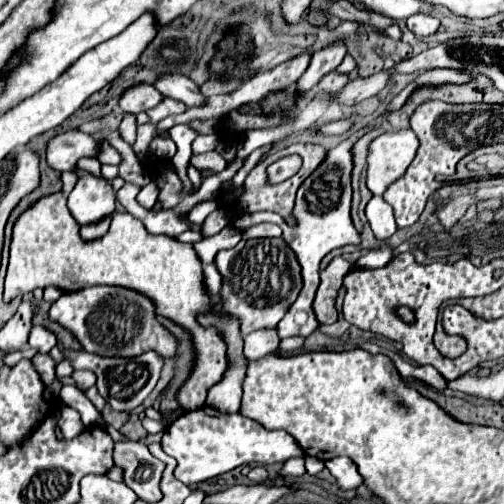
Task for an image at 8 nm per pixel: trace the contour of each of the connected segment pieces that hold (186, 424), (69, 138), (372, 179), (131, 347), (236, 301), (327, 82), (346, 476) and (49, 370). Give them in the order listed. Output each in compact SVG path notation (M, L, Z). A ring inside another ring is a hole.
M203 406L193 412L183 412L171 426L165 428L161 440L163 452L177 460L175 478L187 486L195 486L203 480L225 474L241 464L275 464L289 458L305 456L301 446L285 430L267 430L265 426L249 420L241 414L225 414L211 406Z
M67 130L47 142L45 156L51 168L71 170L81 156L97 156L97 140L79 130Z
M409 128L383 132L369 144L367 186L375 196L381 196L387 186L403 176L417 152L419 140Z
M91 286L61 294L61 298L49 308L49 320L67 328L79 340L81 348L93 354L133 358L147 350L155 350L165 358L173 358L179 340L157 320L155 310L155 302L137 290L119 286Z
M283 238L241 240L235 248L221 250L215 256L215 266L223 276L219 304L223 310L239 318L243 336L255 330L275 328L303 286L301 266L295 252L285 244Z
M331 70L331 72L327 72L327 74L321 78L321 82L317 84L317 90L325 90L325 92L339 90L339 88L343 88L347 82L349 82L349 76L347 76L347 74L341 74L341 72L337 72L337 70Z
M345 456L331 458L331 460L325 462L325 466L337 478L339 488L343 488L343 490L355 490L355 488L359 488L363 484L363 476L359 474L355 462L345 458Z
M37 354L37 356L33 356L31 362L33 362L35 370L39 372L43 384L51 386L55 382L55 362L53 362L53 358L49 354Z

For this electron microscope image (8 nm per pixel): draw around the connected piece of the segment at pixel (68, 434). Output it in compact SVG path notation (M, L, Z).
M65 406L65 408L61 410L59 428L61 428L61 432L63 432L63 438L73 438L73 436L81 434L85 426L83 426L83 422L81 422L81 418L79 418L79 412L73 410L73 408L69 408L69 406Z

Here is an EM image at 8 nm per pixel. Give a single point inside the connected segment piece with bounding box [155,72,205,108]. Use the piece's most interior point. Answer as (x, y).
(177, 86)

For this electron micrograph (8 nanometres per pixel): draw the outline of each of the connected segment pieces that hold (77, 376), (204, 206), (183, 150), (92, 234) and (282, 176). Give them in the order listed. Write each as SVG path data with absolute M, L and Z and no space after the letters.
M75 370L71 378L75 380L75 386L77 386L79 390L83 390L83 392L85 392L87 388L95 386L95 382L97 382L97 376L95 376L93 372L89 372L89 370Z
M203 200L199 204L193 206L193 210L189 212L189 220L195 222L195 224L203 224L203 220L217 208L217 202L215 200Z
M177 124L169 130L171 140L177 144L177 154L173 156L173 164L177 168L185 168L191 158L191 142L197 138L197 130L193 130L189 124Z
M105 216L105 218L101 218L99 222L93 222L93 224L83 226L83 228L81 228L81 236L83 236L85 240L89 240L89 238L99 238L99 236L103 236L103 234L109 230L109 224L111 224L111 216Z
M297 154L285 156L285 158L277 160L275 164L271 164L271 166L267 168L267 180L269 180L269 184L279 184L279 182L295 176L295 174L299 172L301 164L303 164L303 160L301 160L301 156L297 156Z

